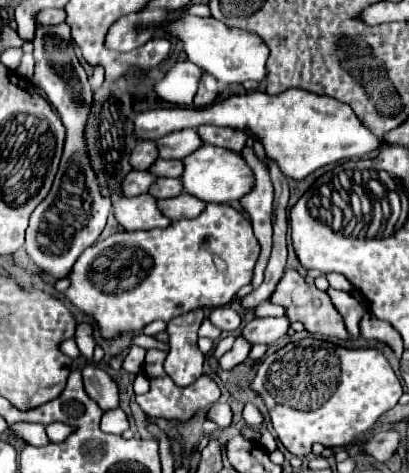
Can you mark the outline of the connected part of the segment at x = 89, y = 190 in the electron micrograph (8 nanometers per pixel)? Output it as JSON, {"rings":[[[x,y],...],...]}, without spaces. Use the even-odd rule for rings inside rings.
{"rings":[[[66,24],[38,26],[34,38],[34,60],[36,66],[34,66],[32,84],[38,86],[46,94],[50,104],[58,110],[58,116],[66,126],[66,144],[50,194],[38,204],[38,208],[30,216],[24,248],[30,260],[40,270],[60,280],[70,274],[78,256],[88,246],[92,246],[102,234],[106,226],[106,218],[110,214],[110,198],[102,194],[100,184],[96,180],[96,172],[92,170],[88,156],[88,144],[84,134],[86,134],[86,122],[94,92],[88,84],[86,70],[76,58],[70,38],[70,28]]]}

